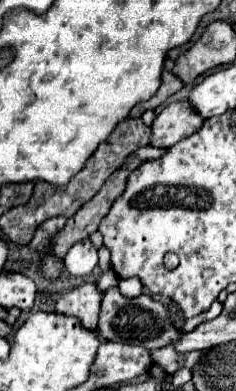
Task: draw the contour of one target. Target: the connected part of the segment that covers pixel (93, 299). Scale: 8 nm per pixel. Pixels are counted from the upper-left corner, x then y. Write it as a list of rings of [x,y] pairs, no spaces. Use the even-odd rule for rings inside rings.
[[[84,282],[82,286],[64,292],[56,302],[56,312],[80,318],[82,326],[96,330],[100,316],[100,302],[104,292],[96,282]]]

